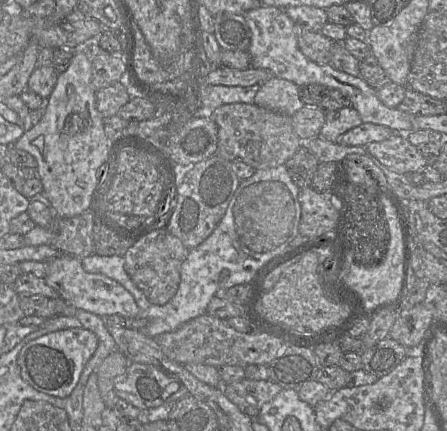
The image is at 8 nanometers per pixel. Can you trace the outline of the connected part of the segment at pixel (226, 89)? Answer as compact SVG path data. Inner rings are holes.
M201 84L199 112L196 114L211 114L217 107L226 104L252 104L260 87L258 84L250 87Z

